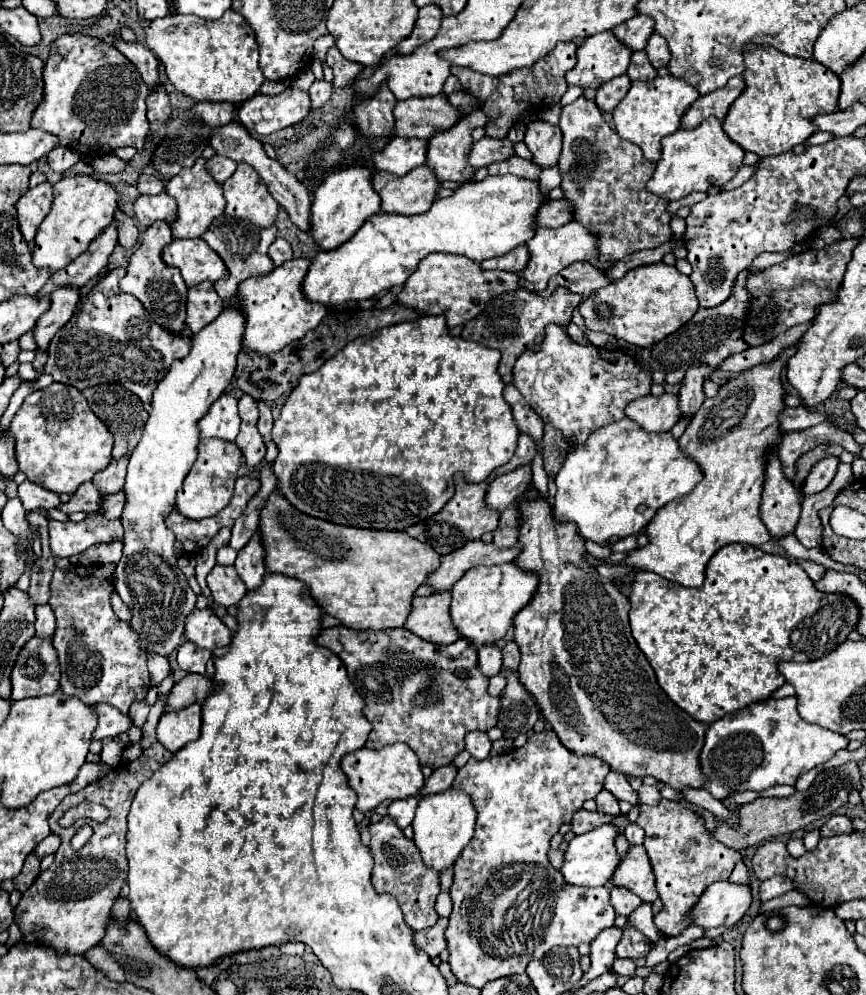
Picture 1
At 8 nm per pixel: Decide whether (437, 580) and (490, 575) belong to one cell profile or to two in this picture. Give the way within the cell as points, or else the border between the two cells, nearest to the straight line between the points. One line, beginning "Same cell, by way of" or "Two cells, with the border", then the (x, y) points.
Two cells, with the border (450, 591), (452, 586), (457, 584), (458, 580), (470, 568), (481, 565), (495, 566), (515, 561)

